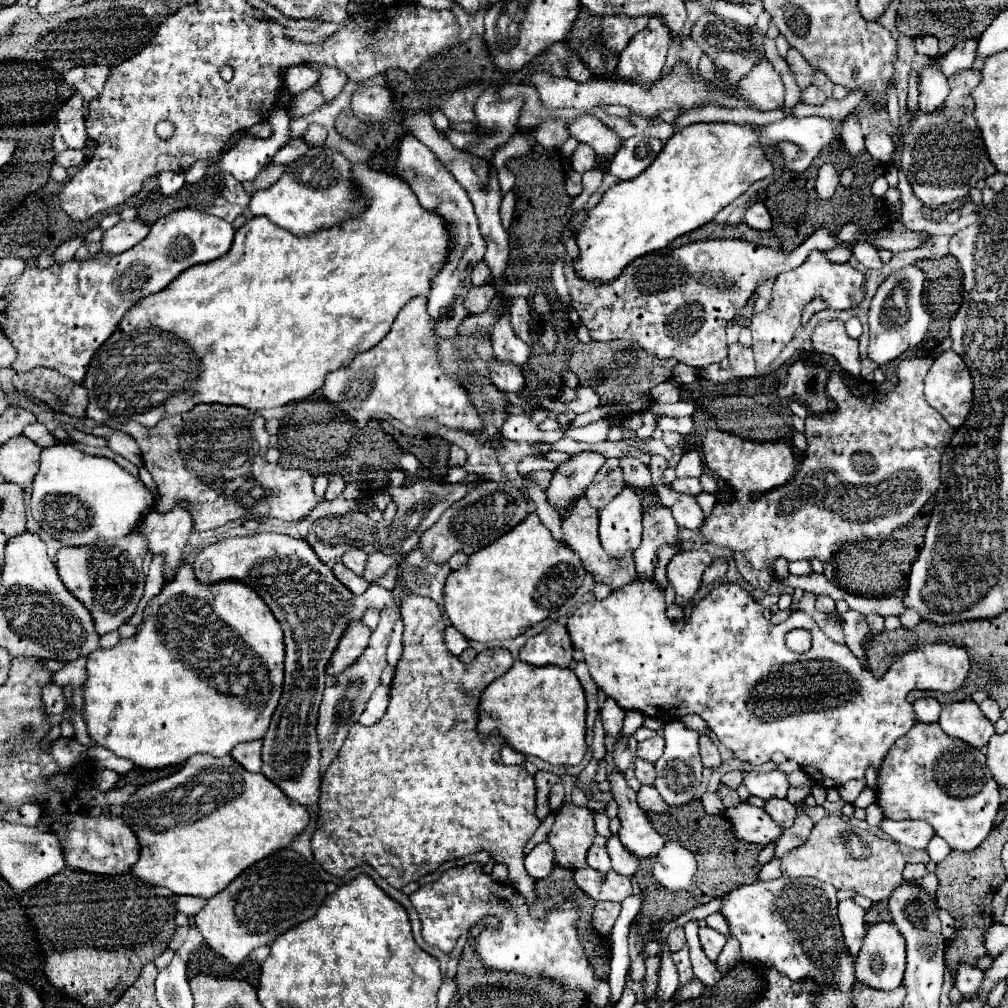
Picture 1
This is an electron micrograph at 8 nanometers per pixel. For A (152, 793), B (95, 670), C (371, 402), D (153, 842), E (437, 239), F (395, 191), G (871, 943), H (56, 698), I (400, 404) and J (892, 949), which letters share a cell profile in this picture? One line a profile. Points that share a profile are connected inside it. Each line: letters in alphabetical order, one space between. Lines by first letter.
A D
B
C I
E F
G J
H

